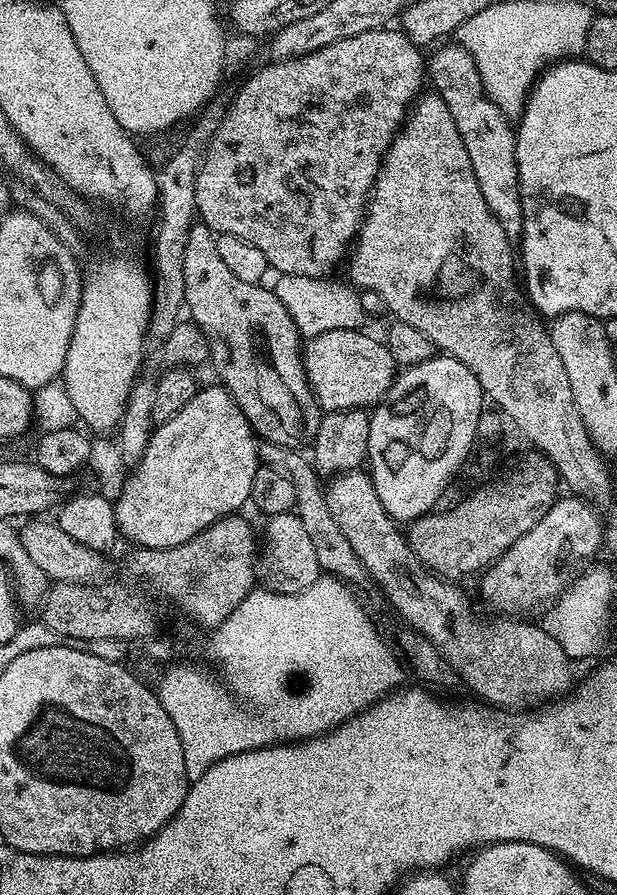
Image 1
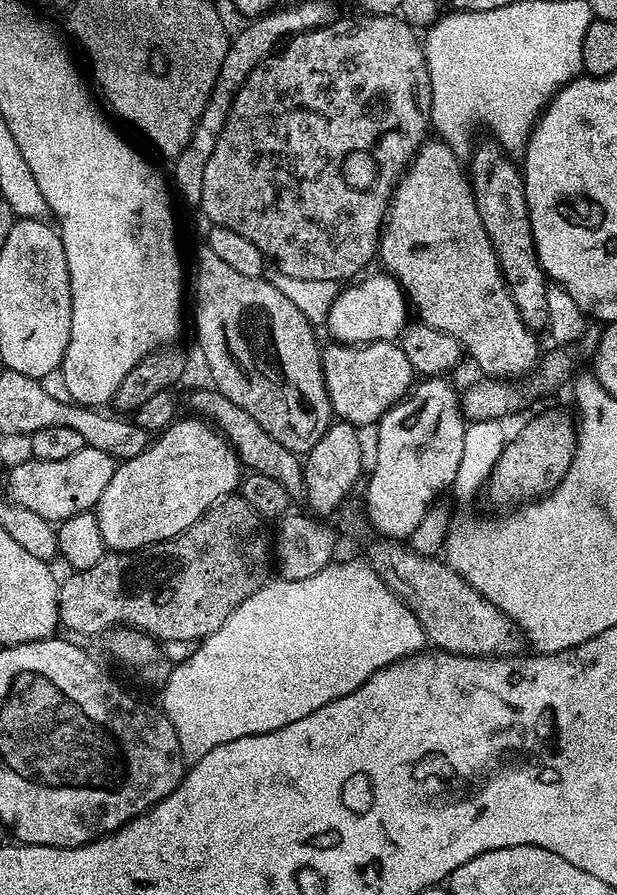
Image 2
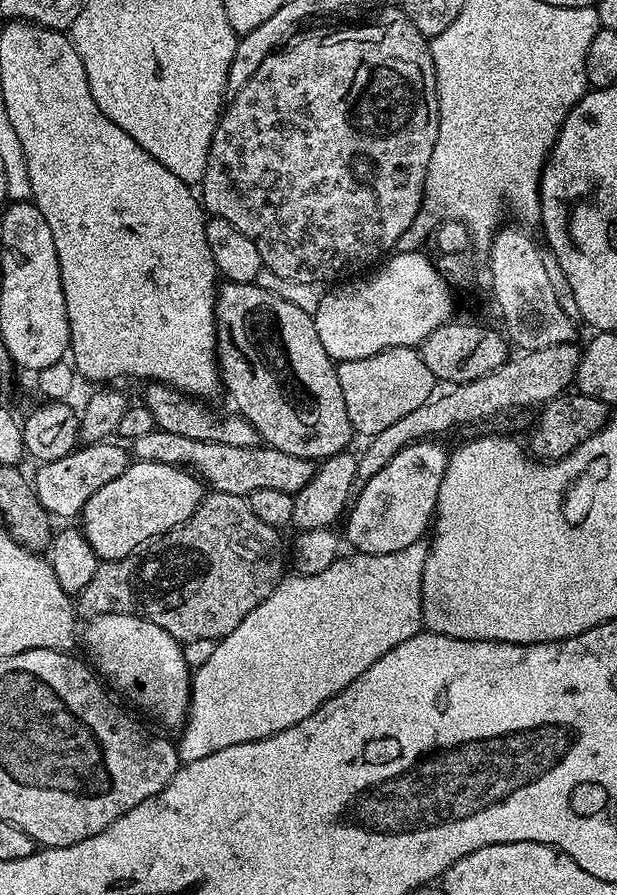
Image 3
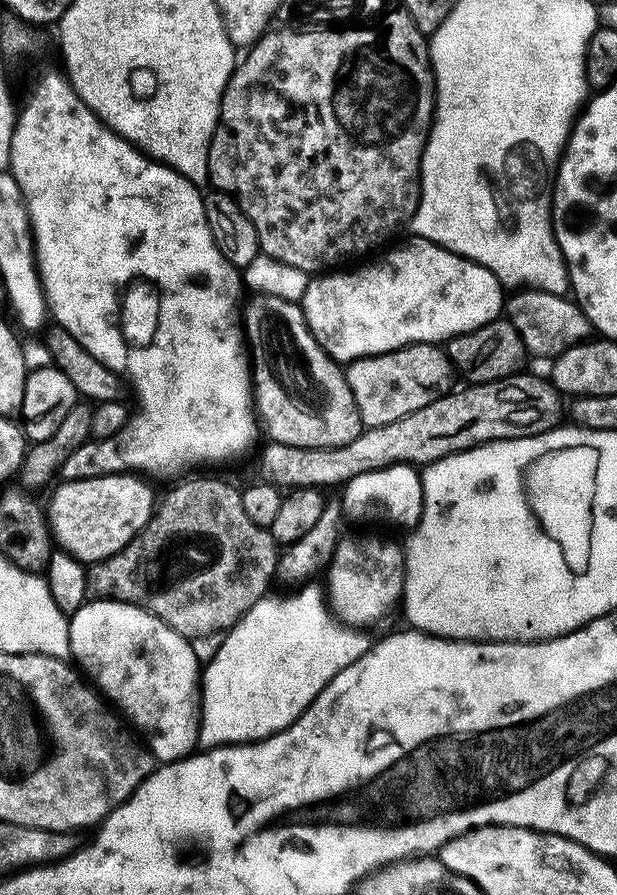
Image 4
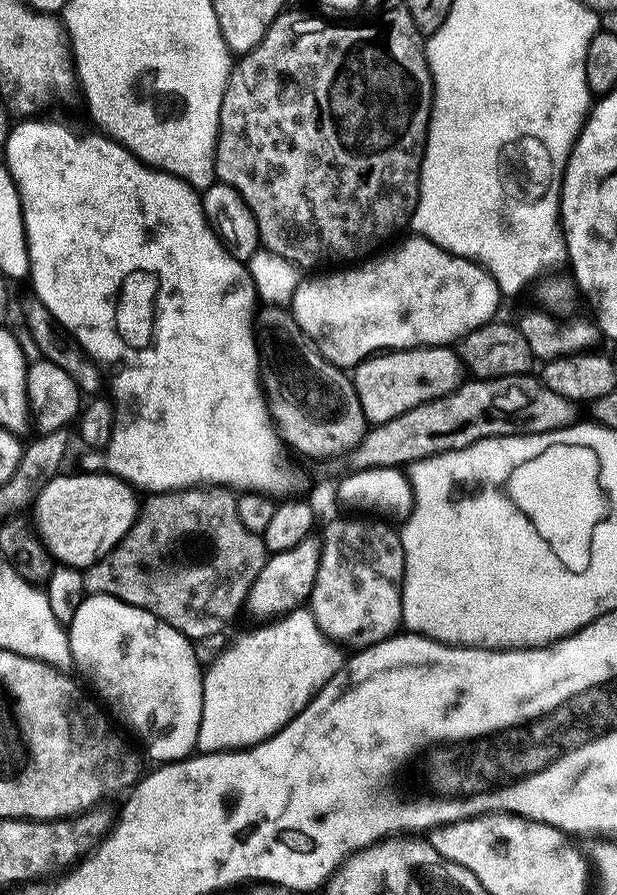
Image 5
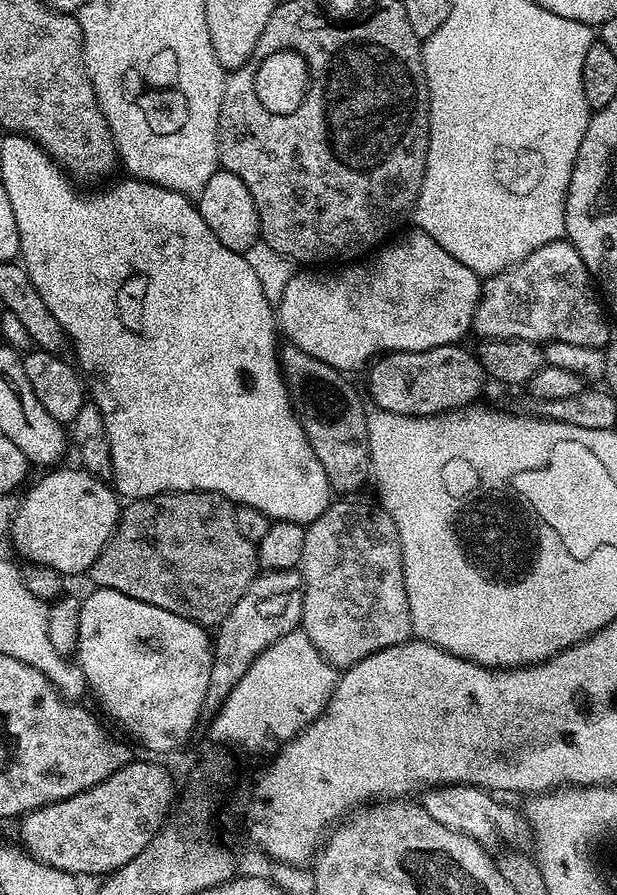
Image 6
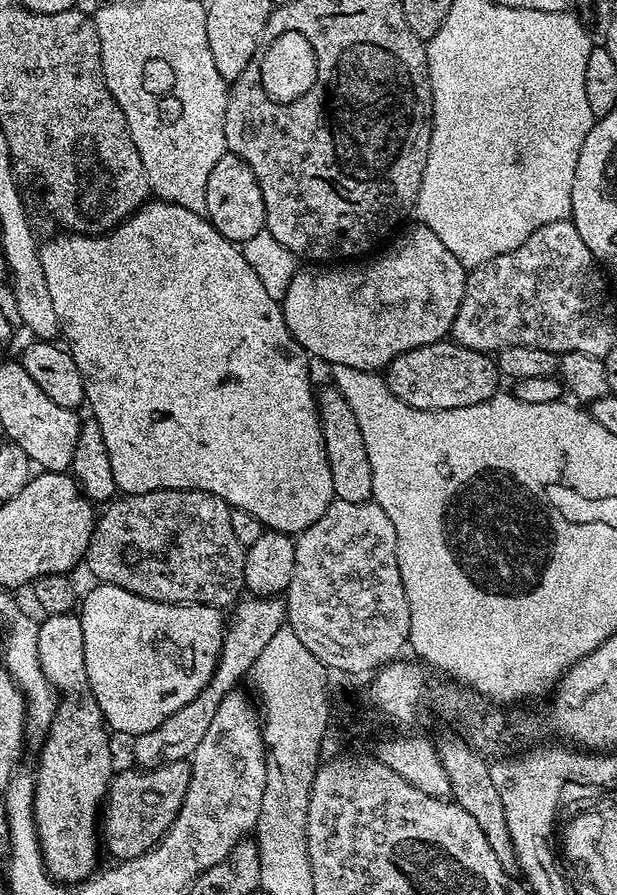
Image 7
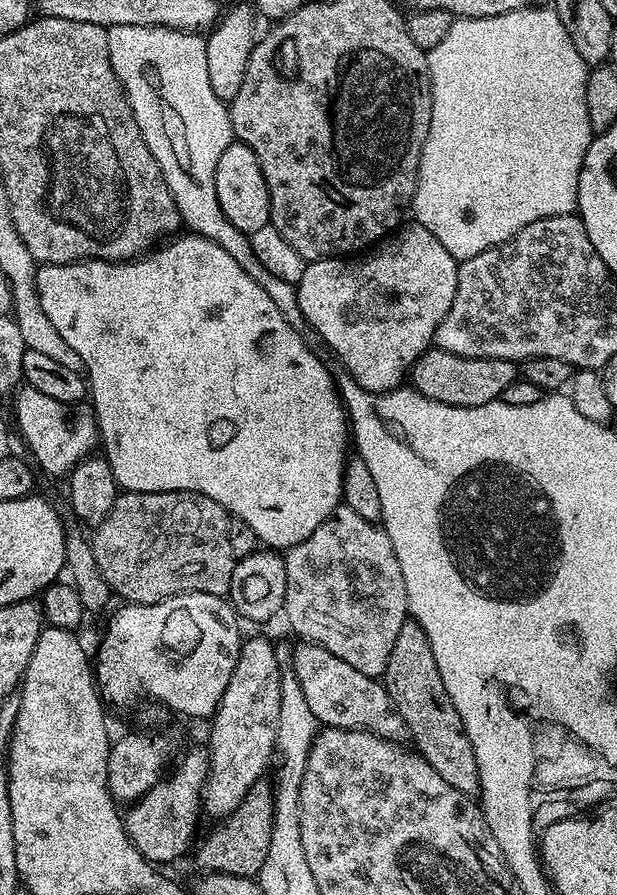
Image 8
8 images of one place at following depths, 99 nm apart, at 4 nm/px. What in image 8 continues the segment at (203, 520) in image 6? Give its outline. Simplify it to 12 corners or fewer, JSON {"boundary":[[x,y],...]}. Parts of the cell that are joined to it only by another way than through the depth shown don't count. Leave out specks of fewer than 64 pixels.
{"boundary":[[126,492],[91,533],[130,604],[227,597],[230,513],[200,492]]}

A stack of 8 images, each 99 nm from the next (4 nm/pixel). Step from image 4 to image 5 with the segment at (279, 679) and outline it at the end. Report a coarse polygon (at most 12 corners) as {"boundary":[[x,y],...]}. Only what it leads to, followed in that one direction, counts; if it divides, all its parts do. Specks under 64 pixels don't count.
{"boundary":[[290,612],[204,672],[196,748],[282,731],[346,660]]}

